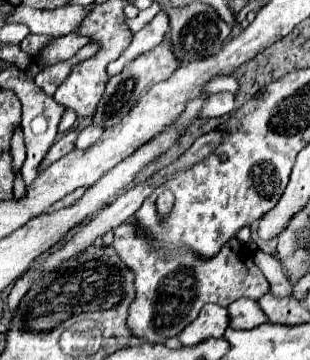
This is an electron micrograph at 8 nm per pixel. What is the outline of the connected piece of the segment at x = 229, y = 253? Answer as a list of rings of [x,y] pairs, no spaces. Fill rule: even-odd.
[[[124,222],[114,230],[112,246],[126,268],[134,272],[136,298],[128,310],[130,332],[150,344],[166,344],[168,338],[178,336],[194,318],[198,318],[202,306],[208,302],[230,306],[230,302],[238,298],[258,300],[270,288],[264,274],[252,262],[252,250],[236,238],[224,244],[218,256],[210,260],[200,260],[188,250],[182,250],[172,260],[166,260],[158,250],[150,250],[150,242],[142,236],[142,232],[138,232],[136,224]]]

